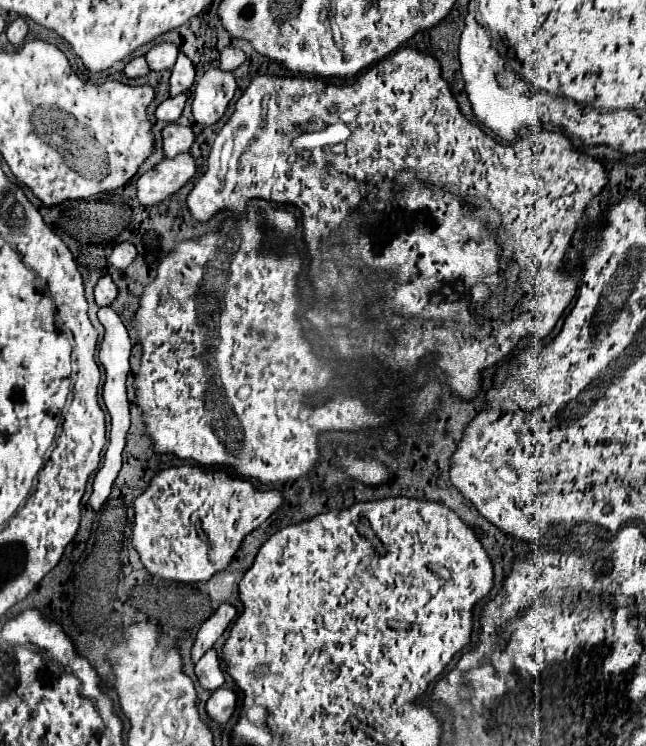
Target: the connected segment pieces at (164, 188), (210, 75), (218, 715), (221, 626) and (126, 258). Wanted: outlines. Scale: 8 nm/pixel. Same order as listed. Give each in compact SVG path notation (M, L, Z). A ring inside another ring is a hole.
M178 154L176 158L164 158L152 170L144 172L138 186L138 200L144 206L152 206L178 192L196 174L196 164L190 154Z
M220 68L208 70L194 90L192 114L194 120L202 126L212 126L226 112L228 102L232 100L236 90L236 80L232 72L224 72Z
M218 688L212 692L212 696L206 702L206 712L208 716L218 722L224 724L228 722L228 718L232 716L236 706L236 694L230 688Z
M220 604L220 608L198 630L196 642L192 646L192 662L198 662L202 654L214 646L214 642L224 634L224 630L228 628L234 616L236 616L236 608L232 604Z
M120 242L114 246L114 252L112 256L108 258L110 264L118 270L124 270L126 266L132 264L132 260L136 258L136 246L132 242Z

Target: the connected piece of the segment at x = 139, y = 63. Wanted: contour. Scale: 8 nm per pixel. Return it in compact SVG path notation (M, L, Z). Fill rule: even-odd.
M138 56L134 60L130 60L126 66L124 66L124 74L128 78L138 78L138 76L146 76L150 72L148 64L146 64L146 58L144 56Z

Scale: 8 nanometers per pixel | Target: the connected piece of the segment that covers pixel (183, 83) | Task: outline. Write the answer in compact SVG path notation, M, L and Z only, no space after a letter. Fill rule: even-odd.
M180 52L170 76L170 96L186 92L194 82L194 64Z

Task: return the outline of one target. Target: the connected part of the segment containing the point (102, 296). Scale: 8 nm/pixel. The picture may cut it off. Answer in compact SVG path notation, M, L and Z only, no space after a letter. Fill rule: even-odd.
M110 274L102 276L102 278L98 280L96 288L94 288L96 304L98 304L98 306L108 306L108 304L116 298L116 294L118 294L118 288L116 288L116 284L114 284L112 276L110 276Z

